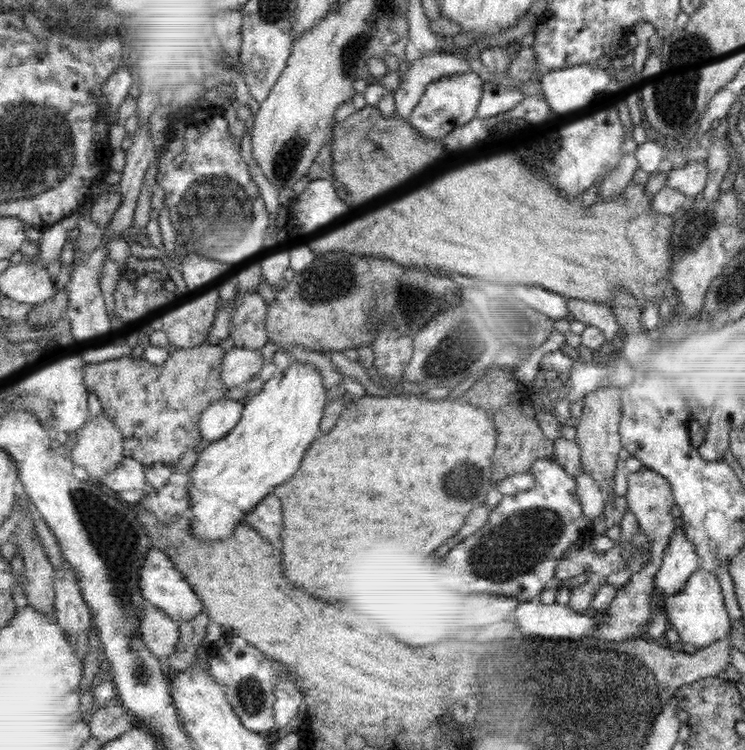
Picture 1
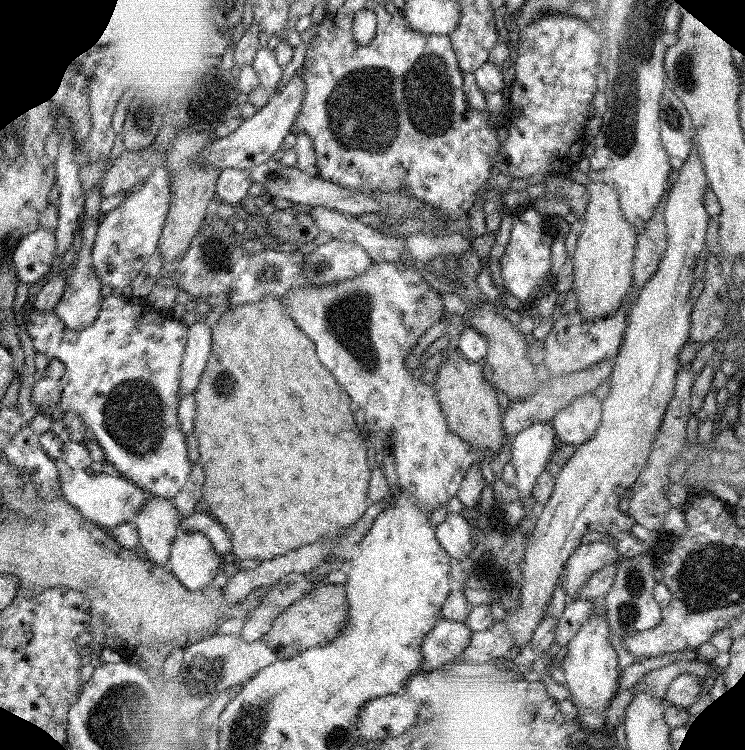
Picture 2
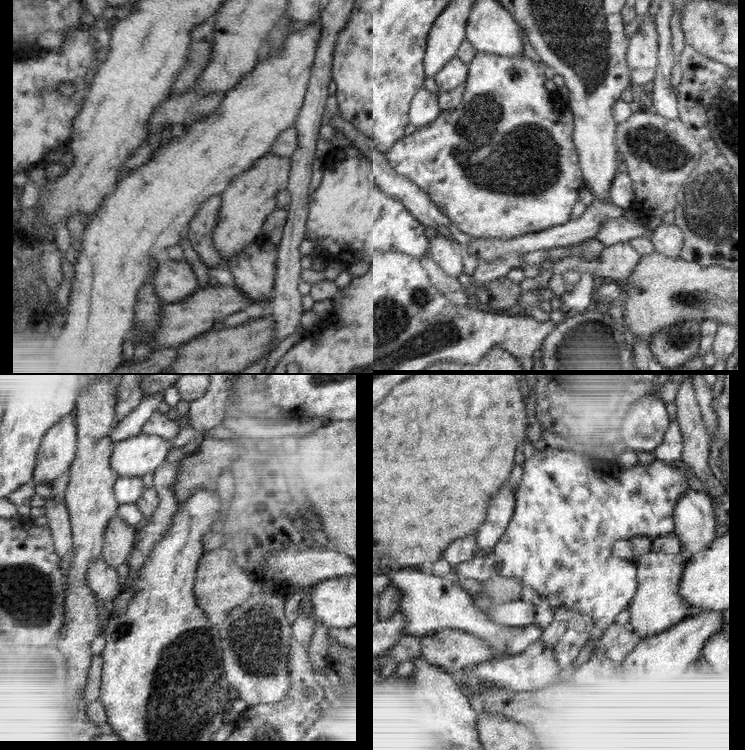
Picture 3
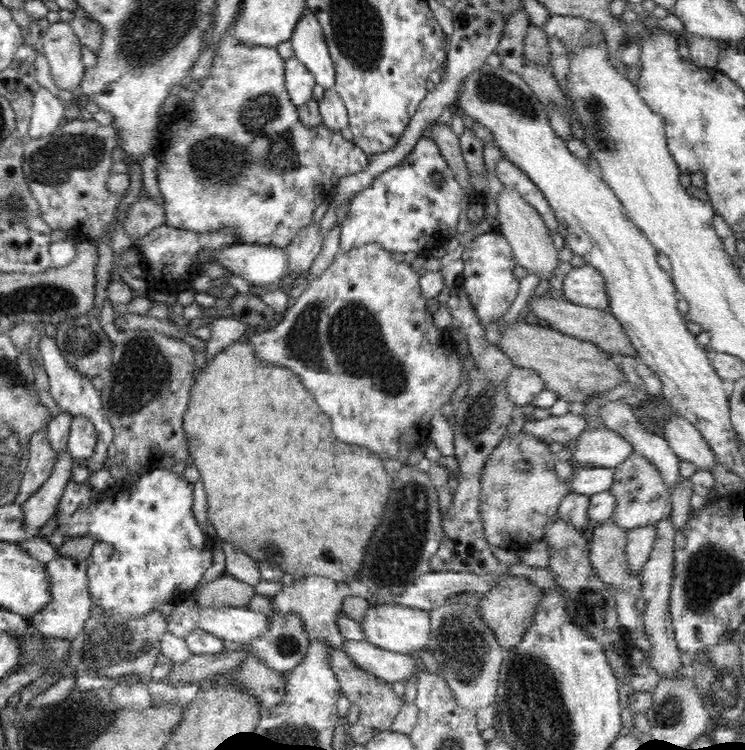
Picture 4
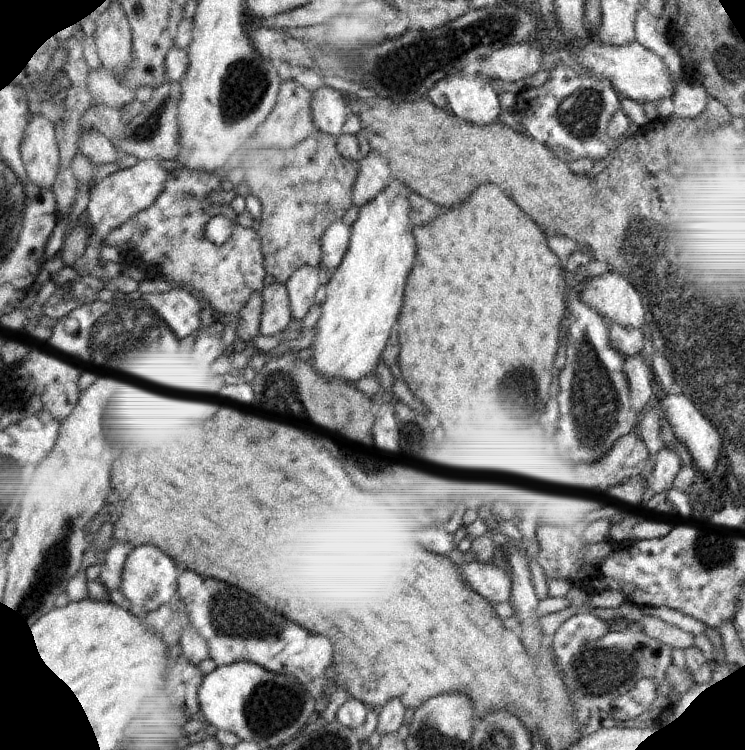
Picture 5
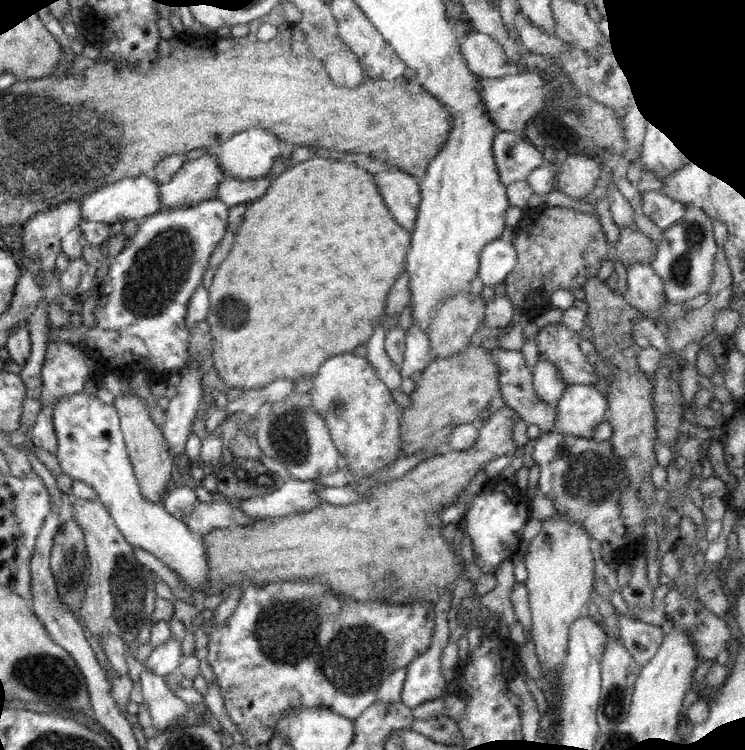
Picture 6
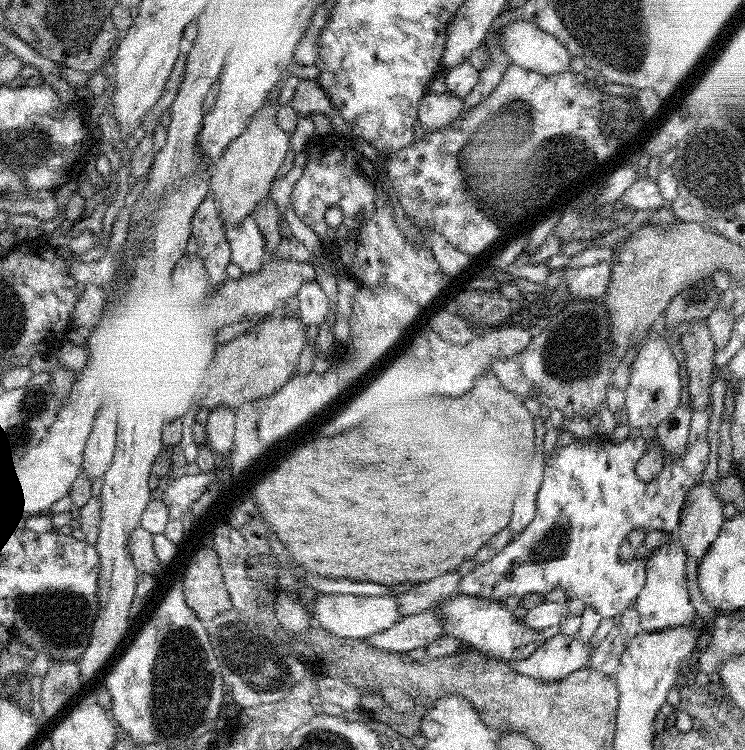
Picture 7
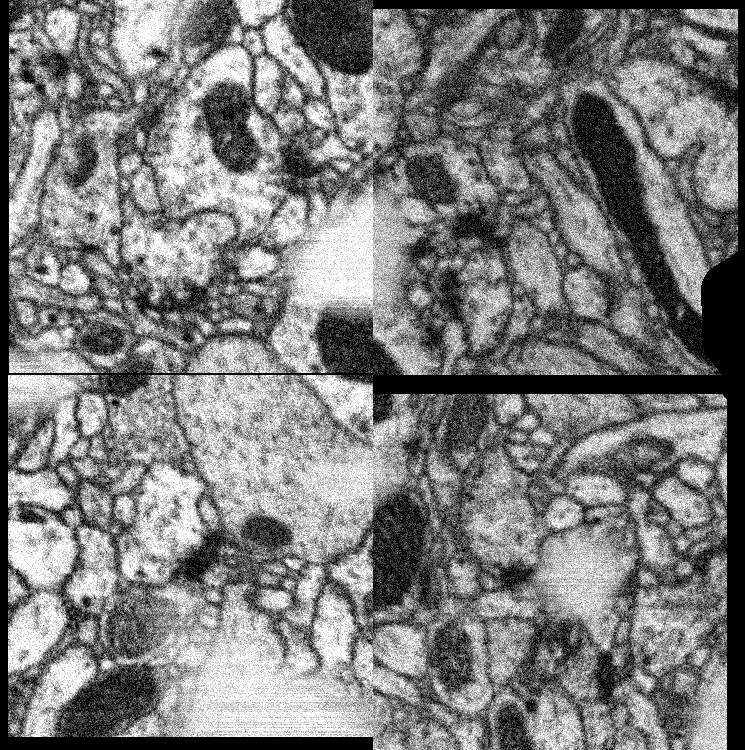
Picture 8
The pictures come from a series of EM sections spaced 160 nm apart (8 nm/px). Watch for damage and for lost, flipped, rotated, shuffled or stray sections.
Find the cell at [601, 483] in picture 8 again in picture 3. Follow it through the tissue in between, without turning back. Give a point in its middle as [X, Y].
[138, 456]

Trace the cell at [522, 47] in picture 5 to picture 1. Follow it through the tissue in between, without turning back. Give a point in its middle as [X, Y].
[160, 632]

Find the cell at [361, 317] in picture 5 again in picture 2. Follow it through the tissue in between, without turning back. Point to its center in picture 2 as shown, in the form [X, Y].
[292, 707]

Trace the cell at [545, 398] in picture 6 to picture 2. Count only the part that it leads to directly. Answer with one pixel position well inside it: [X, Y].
[529, 450]

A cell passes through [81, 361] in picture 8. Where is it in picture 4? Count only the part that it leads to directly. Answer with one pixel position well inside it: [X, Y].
[72, 393]

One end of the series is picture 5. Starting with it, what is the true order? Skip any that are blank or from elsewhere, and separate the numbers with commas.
5, 1, 6, 2, 7, 3, 4, 8

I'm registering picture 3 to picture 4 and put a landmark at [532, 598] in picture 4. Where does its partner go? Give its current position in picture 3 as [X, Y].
[186, 583]

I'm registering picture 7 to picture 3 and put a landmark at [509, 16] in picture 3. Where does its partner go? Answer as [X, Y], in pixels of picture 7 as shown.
[535, 22]

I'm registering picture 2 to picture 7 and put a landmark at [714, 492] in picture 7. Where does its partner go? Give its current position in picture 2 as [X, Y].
[14, 286]

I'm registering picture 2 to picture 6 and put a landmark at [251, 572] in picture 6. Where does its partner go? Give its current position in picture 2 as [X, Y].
[313, 149]

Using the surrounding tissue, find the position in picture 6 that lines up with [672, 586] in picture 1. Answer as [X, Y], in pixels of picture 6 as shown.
[11, 291]

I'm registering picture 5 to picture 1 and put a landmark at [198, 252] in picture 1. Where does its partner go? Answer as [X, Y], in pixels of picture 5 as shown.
[151, 313]

